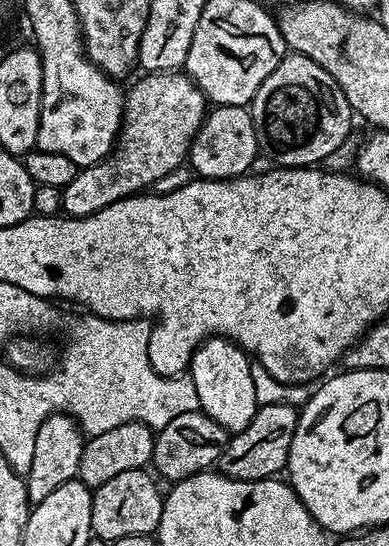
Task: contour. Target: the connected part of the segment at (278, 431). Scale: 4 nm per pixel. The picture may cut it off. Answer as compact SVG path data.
M283 401L257 408L256 418L240 433L229 436L228 445L218 462L219 472L230 479L243 481L266 481L285 472L290 443L294 443L294 431L300 418L298 409Z

